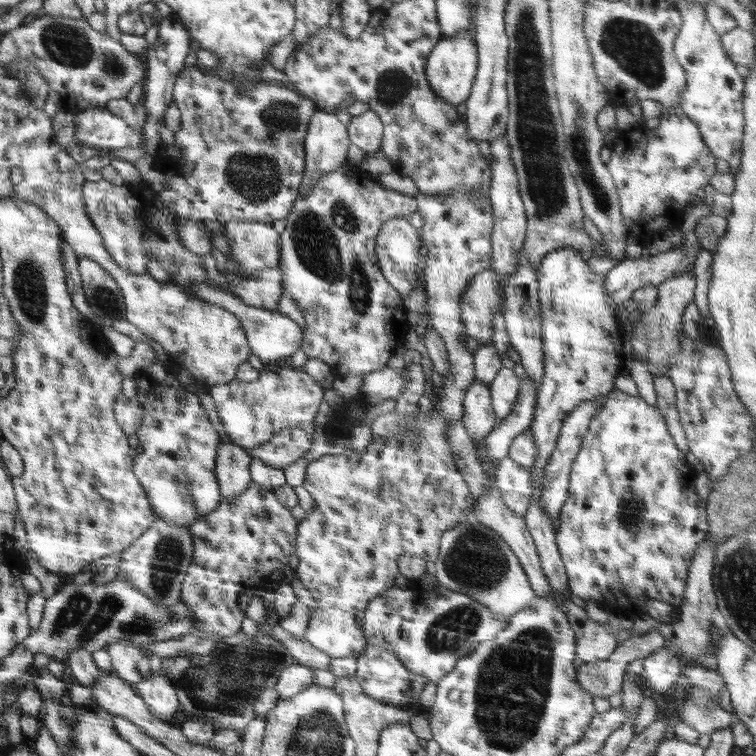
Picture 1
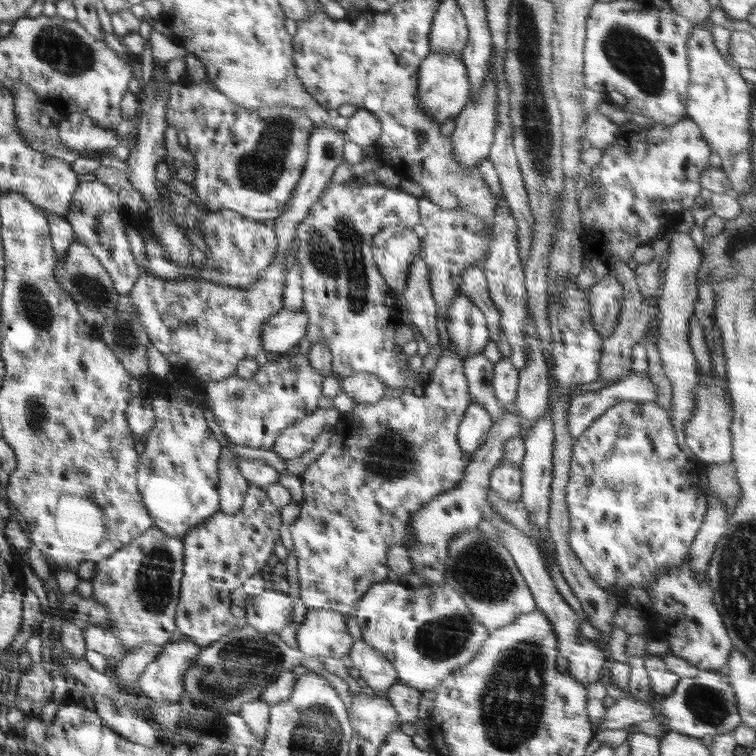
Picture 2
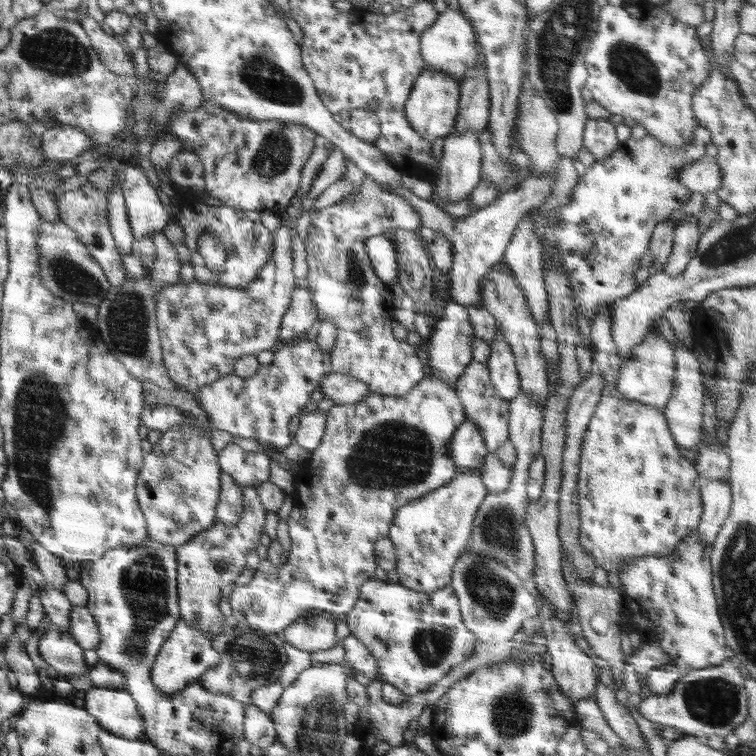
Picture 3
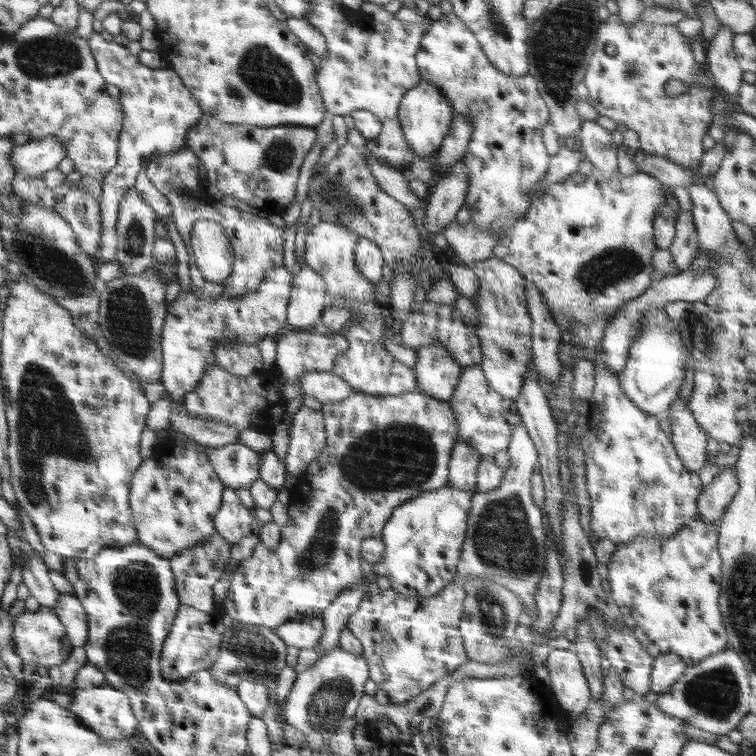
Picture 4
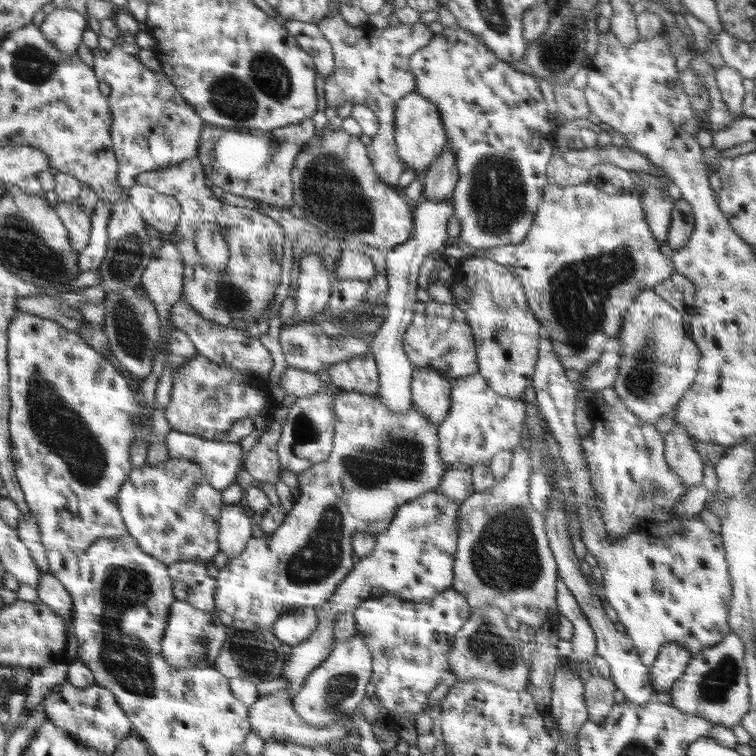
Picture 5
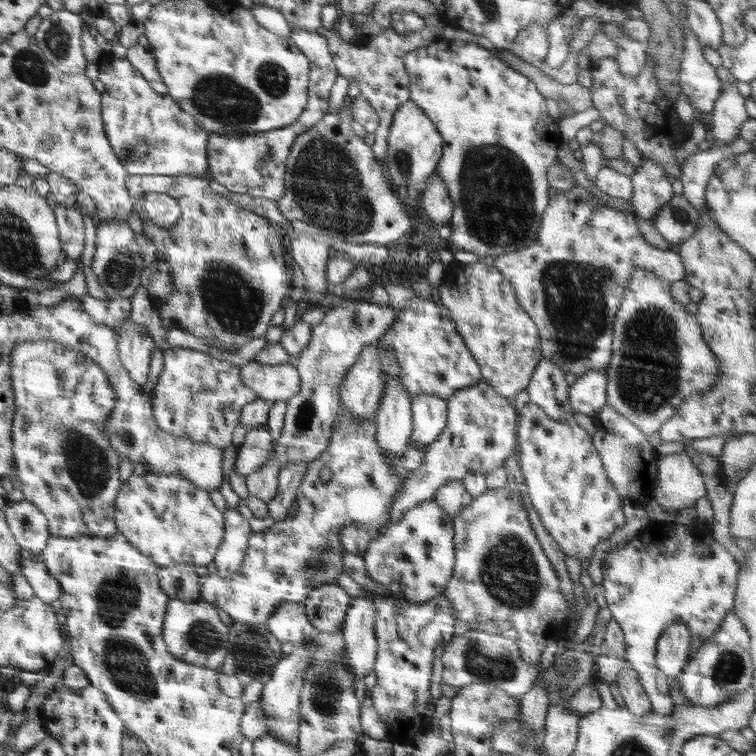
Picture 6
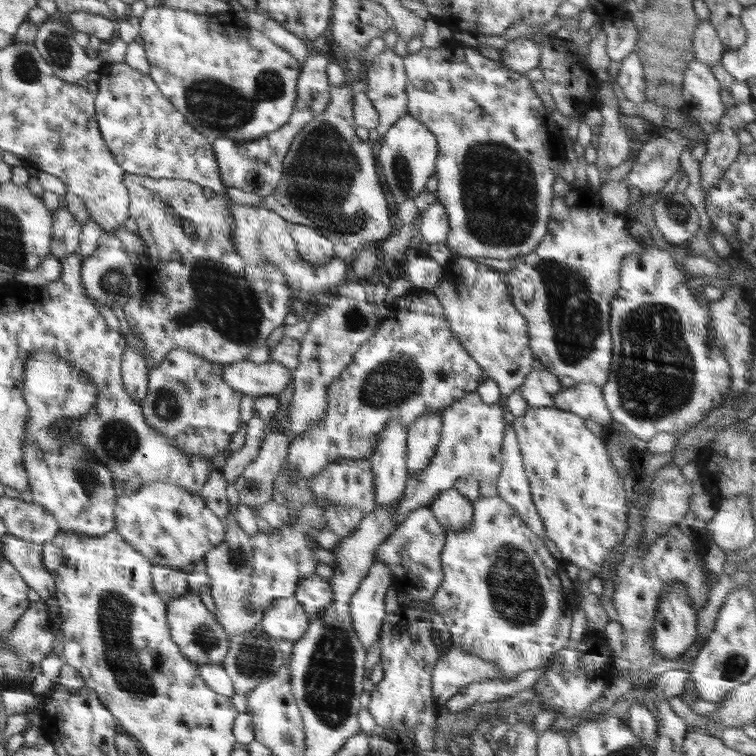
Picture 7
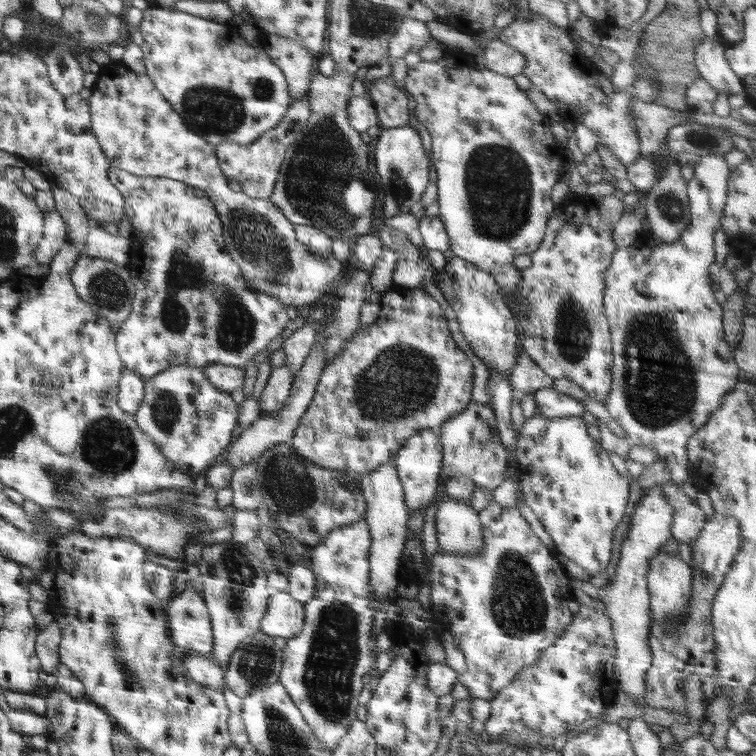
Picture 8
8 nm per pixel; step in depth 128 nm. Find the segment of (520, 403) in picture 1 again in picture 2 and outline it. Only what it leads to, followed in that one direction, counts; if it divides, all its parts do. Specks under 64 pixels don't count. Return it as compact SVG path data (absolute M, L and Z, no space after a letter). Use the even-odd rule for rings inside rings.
M511 408L506 410L505 415L494 422L487 432L485 442L473 453L471 460L467 461L463 479L459 480L454 488L429 500L413 514L411 528L415 539L408 545L407 550L414 569L412 573L421 576L427 585L444 583L444 561L448 559L448 546L452 539L465 530L477 528L477 524L482 520L489 504L487 492L490 473L503 461L505 442L516 438L519 430L519 416Z

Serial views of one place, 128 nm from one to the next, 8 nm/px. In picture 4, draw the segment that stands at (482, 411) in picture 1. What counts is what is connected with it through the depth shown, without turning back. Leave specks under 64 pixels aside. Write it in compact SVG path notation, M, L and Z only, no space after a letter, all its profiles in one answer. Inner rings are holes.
M456 439L449 462L449 484L460 490L473 490L481 454L467 442Z

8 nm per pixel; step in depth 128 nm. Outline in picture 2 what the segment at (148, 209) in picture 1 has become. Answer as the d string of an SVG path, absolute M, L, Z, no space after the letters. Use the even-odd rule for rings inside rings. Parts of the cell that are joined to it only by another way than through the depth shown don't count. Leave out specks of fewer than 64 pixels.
M96 179L80 182L74 191L65 220L72 227L76 241L87 246L108 272L117 292L119 294L130 292L140 275L140 268L137 260L133 258L124 229L130 228L133 224L136 227L137 223L142 224L142 228L146 228L150 224L148 213L133 220L130 210L123 204L121 198L118 198L108 185Z

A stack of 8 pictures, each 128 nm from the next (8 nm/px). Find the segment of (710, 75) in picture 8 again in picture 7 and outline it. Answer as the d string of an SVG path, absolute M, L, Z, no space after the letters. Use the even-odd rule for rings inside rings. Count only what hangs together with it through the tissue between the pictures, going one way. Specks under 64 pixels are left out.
M700 20L693 34L693 55L695 60L703 62L711 68L721 63L722 55L726 48L718 38L715 28L708 20Z

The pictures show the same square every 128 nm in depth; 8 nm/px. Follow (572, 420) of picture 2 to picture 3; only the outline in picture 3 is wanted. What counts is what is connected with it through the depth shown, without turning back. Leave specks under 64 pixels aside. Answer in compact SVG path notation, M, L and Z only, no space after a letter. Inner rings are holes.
M648 333L632 350L632 360L622 361L616 390L628 400L648 404L664 411L668 404L675 381L675 346L656 333Z

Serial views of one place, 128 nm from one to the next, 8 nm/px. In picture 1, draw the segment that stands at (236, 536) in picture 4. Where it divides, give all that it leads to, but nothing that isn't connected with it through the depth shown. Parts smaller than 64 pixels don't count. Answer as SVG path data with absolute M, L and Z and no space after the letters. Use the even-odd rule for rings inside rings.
M221 441L218 447L215 473L221 498L232 500L249 487L253 481L249 466L252 460L250 452L243 446Z

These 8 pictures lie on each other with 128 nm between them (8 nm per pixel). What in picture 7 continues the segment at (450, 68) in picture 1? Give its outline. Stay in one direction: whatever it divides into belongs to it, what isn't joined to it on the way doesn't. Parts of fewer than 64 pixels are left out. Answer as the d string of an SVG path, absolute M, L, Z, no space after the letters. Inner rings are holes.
M406 114L389 128L381 143L378 162L382 166L388 190L394 197L394 204L398 206L426 191L426 182L435 174L435 162L438 158L438 143L432 132L416 118Z

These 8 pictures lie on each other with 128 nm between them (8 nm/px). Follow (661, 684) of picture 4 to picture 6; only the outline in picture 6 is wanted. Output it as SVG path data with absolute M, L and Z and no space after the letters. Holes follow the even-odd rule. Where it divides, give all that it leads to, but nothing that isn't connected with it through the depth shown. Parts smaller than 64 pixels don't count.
M682 622L670 624L660 635L655 648L655 666L669 681L682 673L689 660L691 635L688 626Z

